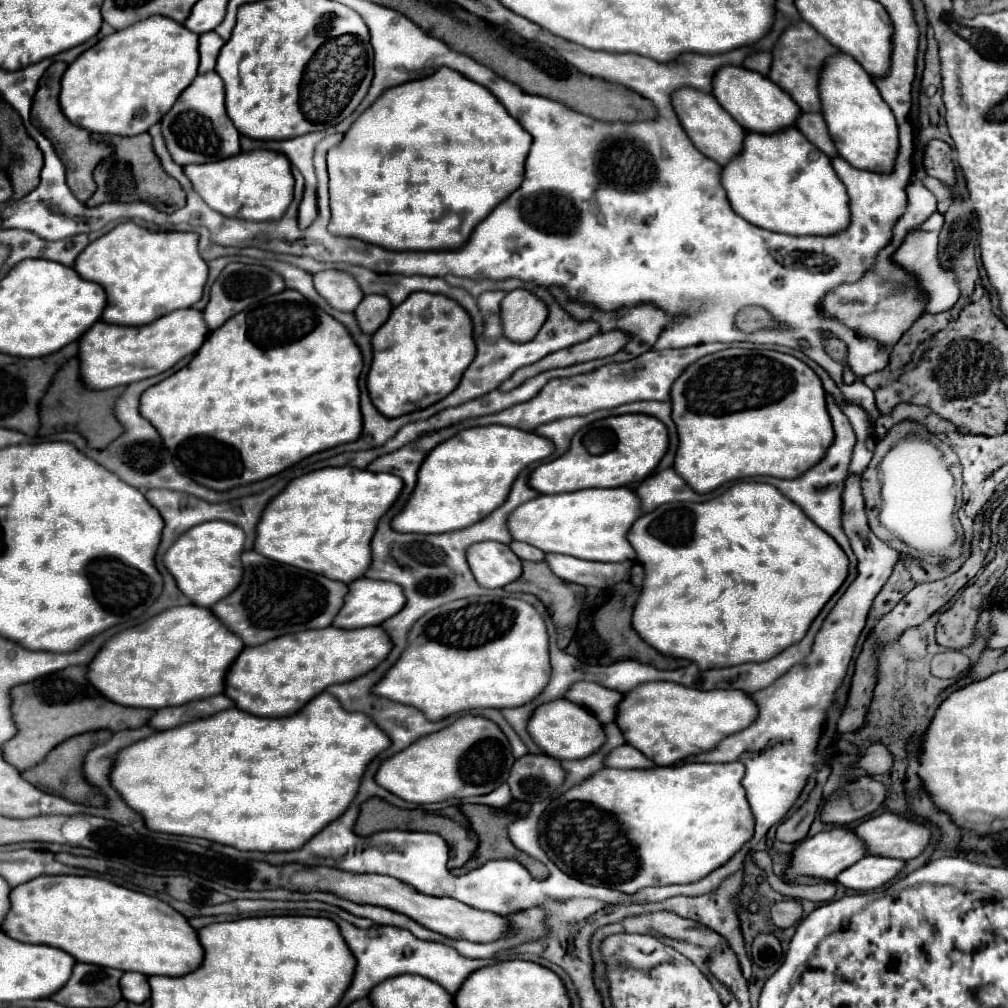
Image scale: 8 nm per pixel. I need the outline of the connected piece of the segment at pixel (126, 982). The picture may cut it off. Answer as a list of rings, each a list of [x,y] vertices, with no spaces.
[[[123,973],[121,977],[121,993],[131,1003],[143,1003],[149,999],[149,983],[143,973]]]

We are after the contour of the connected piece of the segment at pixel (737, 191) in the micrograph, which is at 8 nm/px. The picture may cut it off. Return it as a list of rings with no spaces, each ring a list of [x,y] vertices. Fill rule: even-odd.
[[[795,127],[781,129],[781,133],[749,133],[745,131],[743,149],[721,171],[721,185],[735,213],[745,221],[775,233],[789,235],[829,235],[839,233],[849,225],[849,195],[831,167],[831,159],[821,153],[801,131]]]

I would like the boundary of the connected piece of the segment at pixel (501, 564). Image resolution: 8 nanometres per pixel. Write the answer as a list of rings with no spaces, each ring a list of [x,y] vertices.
[[[483,541],[483,543],[475,543],[467,549],[467,563],[469,569],[473,573],[473,577],[477,579],[477,583],[481,587],[487,589],[495,589],[495,587],[505,587],[507,583],[513,583],[519,575],[521,575],[521,559],[513,557],[513,553],[509,551],[507,545],[503,543],[495,543],[495,541]]]

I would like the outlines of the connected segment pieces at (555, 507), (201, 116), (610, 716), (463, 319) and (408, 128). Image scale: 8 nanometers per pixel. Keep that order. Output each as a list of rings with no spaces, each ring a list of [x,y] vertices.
[[[627,487],[585,489],[577,493],[537,495],[509,513],[507,529],[513,541],[529,543],[543,553],[563,553],[585,561],[625,561],[635,559],[633,547],[625,541],[625,533],[639,515],[637,497]]]
[[[217,71],[197,75],[195,81],[179,95],[171,111],[167,111],[165,117],[161,119],[161,131],[165,137],[167,149],[171,151],[173,161],[177,161],[179,165],[185,167],[191,163],[221,161],[241,151],[239,131],[235,129],[233,121],[229,119],[225,111],[225,91],[223,89],[225,89],[223,79],[217,75]]]
[[[577,681],[575,685],[569,687],[569,693],[565,693],[565,699],[571,699],[573,703],[587,707],[603,725],[615,721],[621,697],[623,697],[621,693],[605,689],[603,685],[597,685],[593,681]]]
[[[425,291],[411,293],[401,305],[391,311],[385,325],[381,325],[377,333],[373,333],[373,365],[367,375],[369,397],[377,405],[377,409],[385,413],[385,417],[399,417],[429,407],[447,397],[459,385],[461,375],[475,357],[475,351],[477,347],[473,339],[473,321],[457,301]]]
[[[441,67],[433,75],[401,83],[397,87],[387,89],[381,93],[381,97],[367,107],[355,123],[349,127],[349,131],[343,135],[343,139],[327,151],[327,167],[329,167],[329,197],[331,197],[331,221],[329,231],[333,235],[343,237],[361,237],[363,241],[369,241],[373,245],[381,245],[385,249],[393,251],[437,251],[437,249],[459,249],[467,239],[473,227],[477,227],[513,189],[517,189],[523,181],[523,163],[529,153],[533,137],[521,127],[519,121],[515,121],[507,109],[499,103],[499,99],[479,83],[463,77],[461,73]]]

